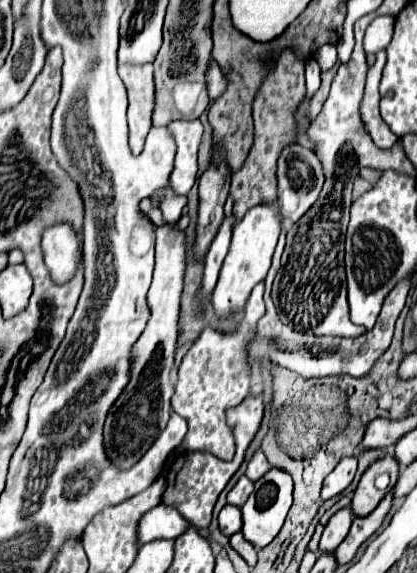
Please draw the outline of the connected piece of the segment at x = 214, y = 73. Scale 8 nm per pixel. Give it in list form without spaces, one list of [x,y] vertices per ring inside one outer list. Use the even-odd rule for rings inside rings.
[[[210,62],[210,70],[208,70],[208,90],[210,90],[210,94],[218,96],[224,88],[226,88],[226,78],[222,76],[218,64]]]

